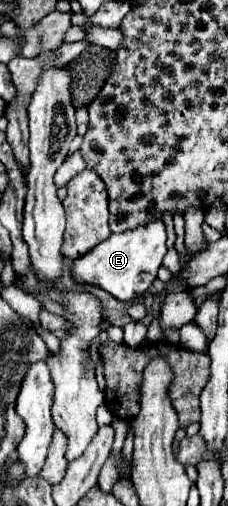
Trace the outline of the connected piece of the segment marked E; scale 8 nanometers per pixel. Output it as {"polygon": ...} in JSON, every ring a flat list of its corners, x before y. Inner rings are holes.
{"polygon":[[155,221,149,223,147,227,137,227,123,233,113,233,109,239,105,239,95,249,91,249,89,253,81,255,71,263,71,277,75,283,97,285,103,291,117,297,119,301,127,303,137,295,145,293,157,279,157,271,167,253,165,241,167,241,167,231,163,221]]}

